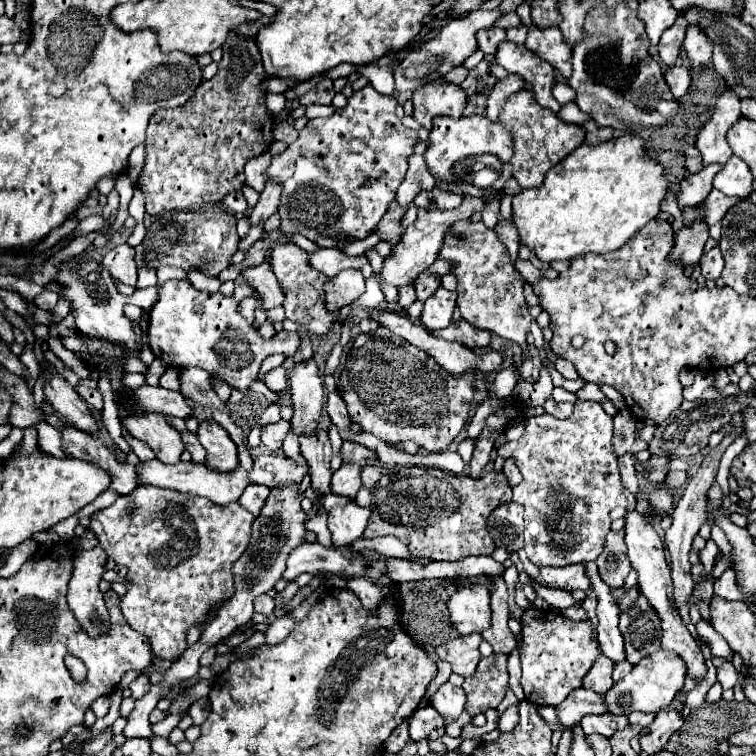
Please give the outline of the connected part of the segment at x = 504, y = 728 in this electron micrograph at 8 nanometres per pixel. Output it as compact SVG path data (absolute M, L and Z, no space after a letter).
M518 705L510 706L498 721L498 730L501 733L512 731L519 721Z

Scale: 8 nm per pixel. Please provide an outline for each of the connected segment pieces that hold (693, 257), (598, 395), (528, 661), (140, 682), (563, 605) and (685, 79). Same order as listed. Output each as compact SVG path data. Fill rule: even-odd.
M695 219L691 227L683 227L675 233L671 259L679 260L684 267L699 263L707 239L707 223L703 223L703 219Z
M587 383L583 389L579 389L577 391L577 399L581 399L581 401L597 401L597 403L601 403L603 407L605 407L605 411L607 411L607 415L615 415L617 413L617 409L615 409L615 405L603 395L603 391L595 385L595 383Z
M529 607L521 617L521 625L523 625L523 629L521 629L521 639L523 639L521 687L525 691L525 699L535 705L559 705L573 689L577 689L581 685L581 679L587 675L589 667L593 667L595 659L599 657L599 641L595 639L593 623L591 621L571 621L557 611Z
M139 673L139 677L135 681L131 681L129 689L131 689L131 697L133 699L141 699L147 691L149 691L151 683L149 683L149 677L145 673Z
M533 583L533 587L535 587L535 591L537 591L537 595L539 597L543 597L551 607L555 607L555 609L567 609L567 607L581 607L581 603L579 601L575 601L573 597L571 597L571 593L565 593L565 591L561 591L561 589L549 589L549 587L543 587L543 585L539 585L539 583Z
M669 67L665 73L665 81L673 93L673 97L681 97L687 93L689 85L691 85L691 75L685 67Z

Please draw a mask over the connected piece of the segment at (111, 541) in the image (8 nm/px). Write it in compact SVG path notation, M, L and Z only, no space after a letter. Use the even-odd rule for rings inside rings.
M147 485L137 487L131 495L121 495L115 505L91 515L89 529L97 535L99 545L107 551L107 557L111 557L117 565L125 565L129 569L125 581L127 592L121 598L123 617L135 631L147 637L155 657L175 661L177 653L183 653L187 649L187 629L205 619L215 603L231 599L231 595L235 593L233 563L249 545L253 519L253 513L249 513L237 501L229 503L227 507L219 507L209 499L197 495ZM119 515L123 515L123 529L119 521L119 531L115 535L109 535L109 531L105 531L105 521L117 519Z

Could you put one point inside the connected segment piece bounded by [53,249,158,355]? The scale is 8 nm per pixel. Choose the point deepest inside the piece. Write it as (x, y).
(97, 307)

